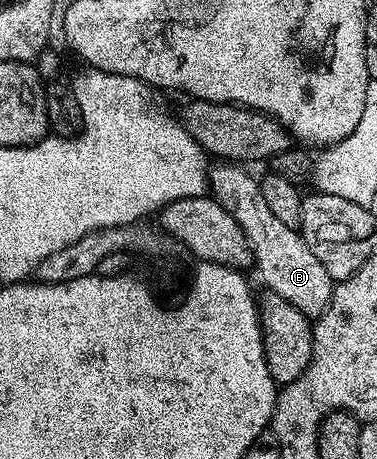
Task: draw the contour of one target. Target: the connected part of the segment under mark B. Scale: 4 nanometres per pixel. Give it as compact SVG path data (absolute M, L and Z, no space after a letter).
M228 162L217 163L209 171L207 178L211 195L225 210L232 213L234 222L238 222L249 248L252 249L254 269L260 275L263 287L278 294L278 298L286 298L290 306L298 306L304 316L319 316L332 297L332 276L326 274L326 266L322 266L322 262L314 258L314 250L310 250L299 231L283 223L281 219L274 218L273 211L262 198L259 179L240 168L243 167L233 166Z

